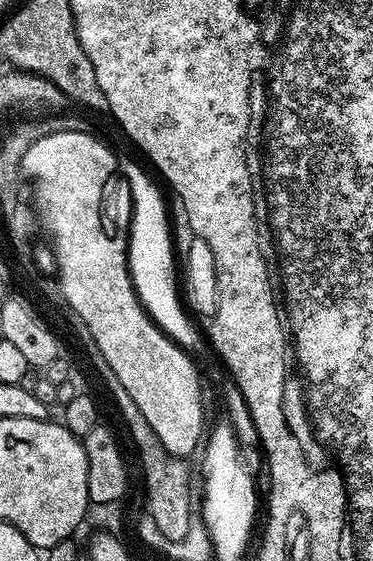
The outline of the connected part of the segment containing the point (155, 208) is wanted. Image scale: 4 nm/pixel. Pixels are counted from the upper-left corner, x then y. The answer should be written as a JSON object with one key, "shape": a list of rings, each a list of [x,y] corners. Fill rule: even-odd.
{"shape":[[[122,157],[119,162],[119,172],[127,180],[131,196],[131,226],[126,257],[127,272],[132,278],[136,299],[140,301],[150,321],[156,324],[176,347],[198,361],[205,360],[211,356],[210,345],[204,335],[202,333],[200,335],[191,324],[189,320],[191,318],[181,303],[178,281],[177,284],[175,282],[177,262],[172,249],[171,222],[165,198],[162,198],[152,180],[133,161]]]}

